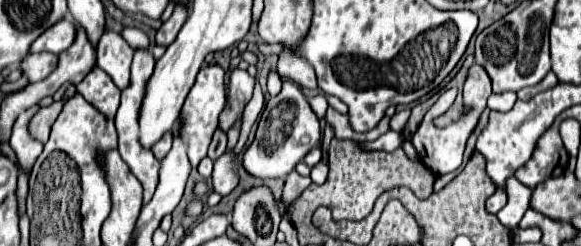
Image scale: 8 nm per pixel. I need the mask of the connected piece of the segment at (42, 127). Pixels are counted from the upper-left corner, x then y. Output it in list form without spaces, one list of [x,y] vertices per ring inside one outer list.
[[[62,97],[60,101],[54,101],[50,107],[42,107],[42,109],[34,115],[34,119],[32,119],[32,123],[30,123],[30,133],[32,133],[36,139],[40,139],[42,143],[48,141],[50,127],[52,127],[52,123],[56,121],[56,117],[60,115],[60,111],[62,111],[62,107],[64,107],[66,101],[68,101],[68,99]]]

